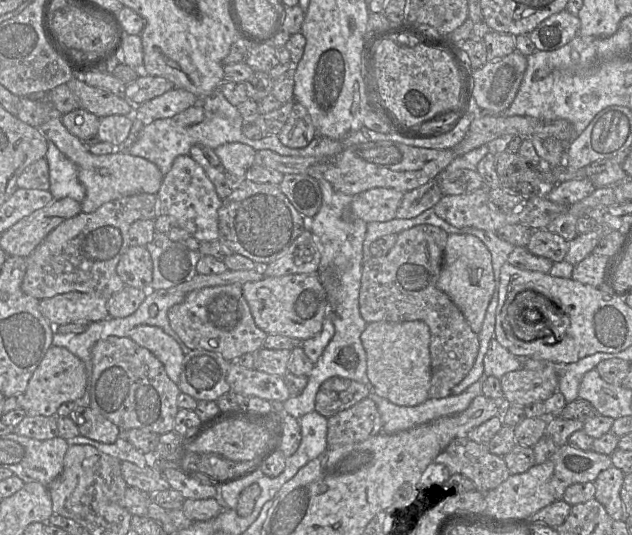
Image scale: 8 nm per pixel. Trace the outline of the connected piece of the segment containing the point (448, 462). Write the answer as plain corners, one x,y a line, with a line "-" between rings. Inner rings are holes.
458,437
440,452
434,462
444,464
450,471
450,474
463,474
469,478
476,489
487,493
498,487
510,475
505,463
504,457
491,453
487,444
481,444
470,440
467,437

